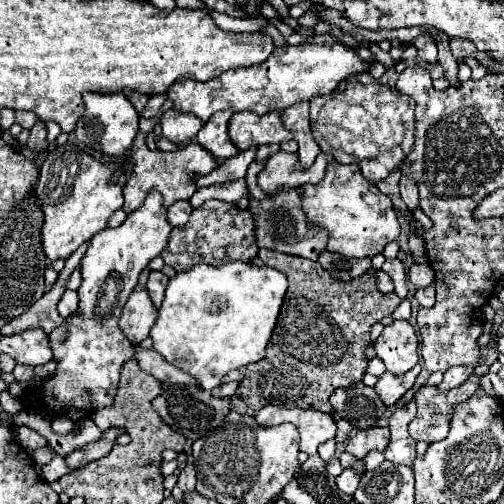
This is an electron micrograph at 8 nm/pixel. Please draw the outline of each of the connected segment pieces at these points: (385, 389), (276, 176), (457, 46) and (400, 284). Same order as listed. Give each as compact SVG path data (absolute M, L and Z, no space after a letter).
M415 366L405 376L395 376L391 372L385 372L375 386L375 390L381 396L381 400L385 402L385 406L395 406L397 400L415 384L415 378L419 372L421 372L421 366Z
M277 152L273 154L263 172L259 174L259 186L265 194L275 194L279 190L289 190L289 188L295 188L295 186L303 186L303 184L317 184L323 174L325 174L325 168L329 162L333 162L335 158L331 154L325 154L321 152L315 160L315 164L305 170L301 168L299 164L299 158L297 154L289 154L289 152Z
M451 40L451 52L457 62L463 62L465 58L475 54L475 46L473 42L467 42L467 40Z
M385 260L383 268L381 268L395 284L395 294L405 300L407 298L407 292L409 292L409 286L407 286L407 278L405 278L405 268L401 264L401 260Z

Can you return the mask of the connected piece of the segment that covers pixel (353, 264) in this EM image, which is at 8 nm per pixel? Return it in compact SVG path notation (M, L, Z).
M323 252L319 258L319 264L339 280L353 280L361 274L365 274L371 268L371 258L345 258L341 254L329 254Z

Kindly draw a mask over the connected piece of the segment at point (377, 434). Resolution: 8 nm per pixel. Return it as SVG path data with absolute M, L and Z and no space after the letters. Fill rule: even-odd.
M369 428L369 430L359 430L355 436L349 438L347 442L347 452L353 454L355 458L365 458L367 452L379 450L383 452L389 442L389 428Z

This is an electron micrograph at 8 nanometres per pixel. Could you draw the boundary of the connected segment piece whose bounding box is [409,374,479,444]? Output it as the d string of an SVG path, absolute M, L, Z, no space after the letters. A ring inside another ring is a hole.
M475 374L449 392L439 392L437 386L421 386L413 398L417 404L417 416L409 424L409 436L427 444L443 440L449 432L453 406L465 402L477 388L479 376Z

